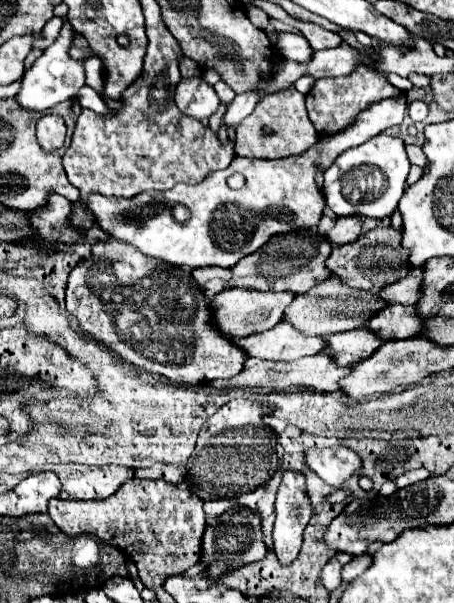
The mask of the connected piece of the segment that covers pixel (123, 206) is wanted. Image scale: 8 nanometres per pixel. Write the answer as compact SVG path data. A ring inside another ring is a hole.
M405 95L383 99L363 111L353 125L337 135L319 139L319 143L303 155L273 161L235 157L227 169L211 173L197 185L179 183L169 191L145 191L131 199L115 199L95 193L89 195L87 207L101 231L131 243L145 255L159 257L179 267L233 267L241 257L251 255L277 233L287 233L299 227L315 227L325 207L325 199L317 193L315 185L317 165L325 169L345 149L361 145L389 127L401 125L405 109ZM233 173L243 173L247 177L245 187L239 191L227 187L227 177ZM175 203L181 203L191 211L191 219L185 225L179 225L171 217L171 207Z

